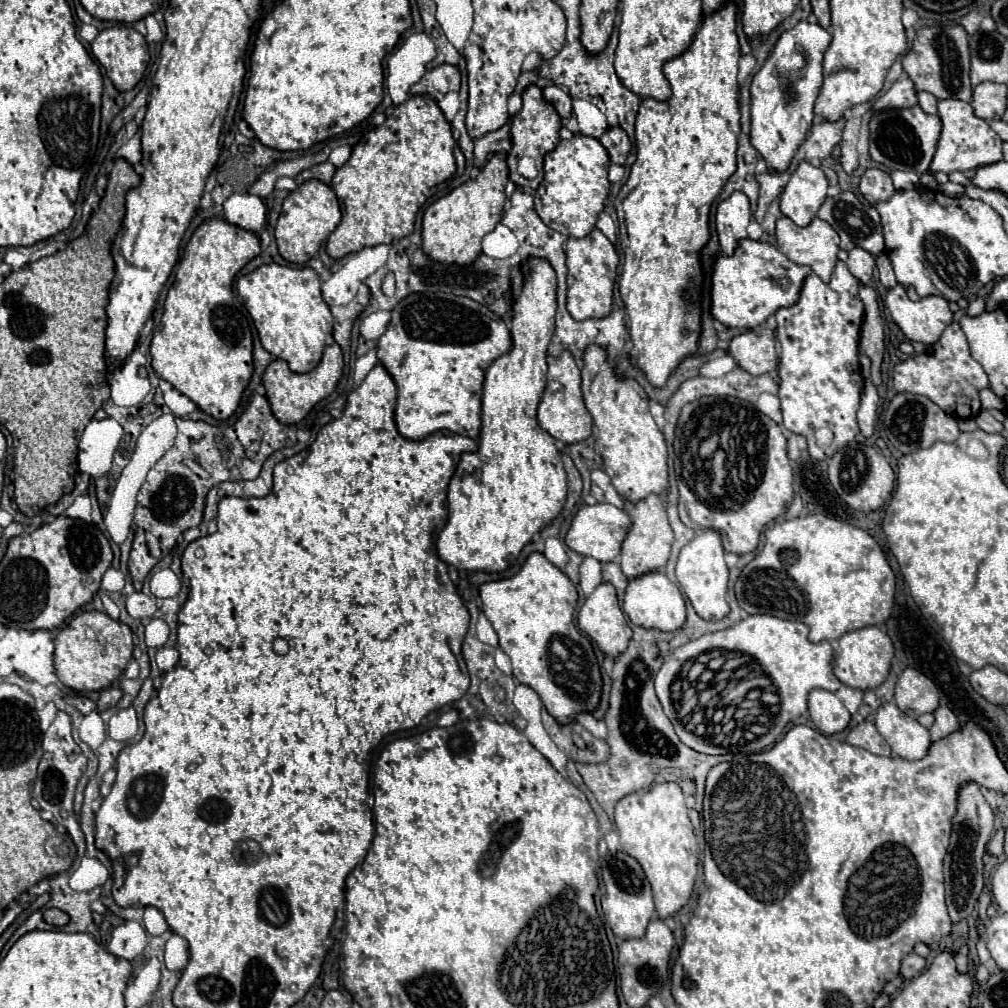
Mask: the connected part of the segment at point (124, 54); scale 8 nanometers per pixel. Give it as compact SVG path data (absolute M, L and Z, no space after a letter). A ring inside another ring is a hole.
M113 26L107 30L101 30L97 38L91 42L91 52L97 58L97 62L105 68L109 80L117 90L131 90L137 86L137 82L143 78L145 68L149 64L149 52L145 38L131 26Z

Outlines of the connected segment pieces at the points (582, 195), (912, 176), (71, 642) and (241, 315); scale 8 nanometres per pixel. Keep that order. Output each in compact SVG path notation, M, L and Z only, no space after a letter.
M575 134L569 140L561 140L555 150L545 154L545 178L535 190L535 210L539 218L565 236L585 238L605 206L609 194L609 154L597 138Z
M893 170L889 172L895 190L909 190L909 188L917 188L919 186L919 176L915 172L899 172Z
M79 612L54 639L54 667L59 682L75 692L95 692L111 686L133 660L133 632L127 624L111 620L103 612Z
M209 218L193 232L191 240L185 246L183 258L177 266L175 282L167 292L165 312L157 332L151 340L151 356L155 372L167 380L181 394L189 396L205 414L215 420L229 418L241 400L243 390L247 388L253 374L253 338L249 314L245 314L241 302L233 292L233 280L237 272L261 252L261 242L255 232L237 228L223 218Z

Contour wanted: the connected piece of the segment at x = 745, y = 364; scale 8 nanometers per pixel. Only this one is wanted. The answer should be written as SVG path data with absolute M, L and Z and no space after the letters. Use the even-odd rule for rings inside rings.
M747 330L729 342L727 352L743 370L753 376L773 372L777 368L777 346L773 330Z

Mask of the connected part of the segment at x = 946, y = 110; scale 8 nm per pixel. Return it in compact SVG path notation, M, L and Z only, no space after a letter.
M939 100L939 118L943 122L943 130L941 130L941 138L939 138L939 146L937 146L937 154L933 158L933 164L929 168L929 172L969 172L973 168L979 168L981 164L993 164L1003 160L1003 152L1001 152L1001 144L1003 140L989 128L989 124L981 118L977 118L973 114L971 104L963 102L963 100Z

